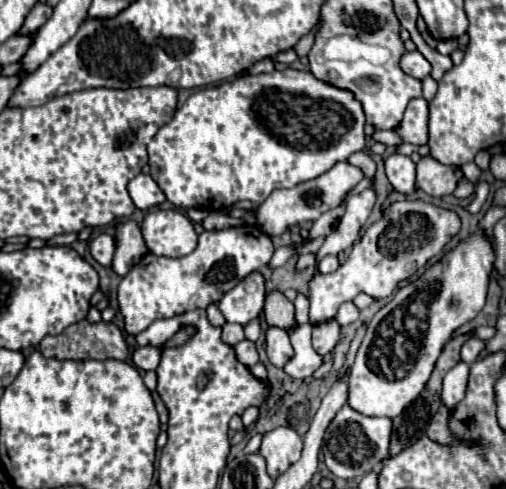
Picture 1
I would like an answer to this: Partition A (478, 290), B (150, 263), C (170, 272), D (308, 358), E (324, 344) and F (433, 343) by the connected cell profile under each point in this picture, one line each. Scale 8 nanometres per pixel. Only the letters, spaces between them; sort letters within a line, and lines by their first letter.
A F
B C
D
E

